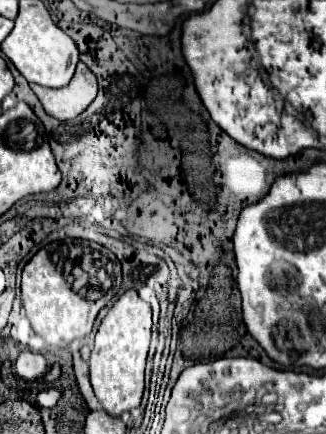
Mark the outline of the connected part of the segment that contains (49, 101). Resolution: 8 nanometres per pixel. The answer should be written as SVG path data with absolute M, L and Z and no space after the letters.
M79 61L77 71L69 85L65 85L61 89L47 89L41 85L31 85L31 89L37 95L37 99L41 101L43 109L51 117L69 121L69 119L75 119L77 115L81 115L95 99L97 79L89 71L89 67Z

